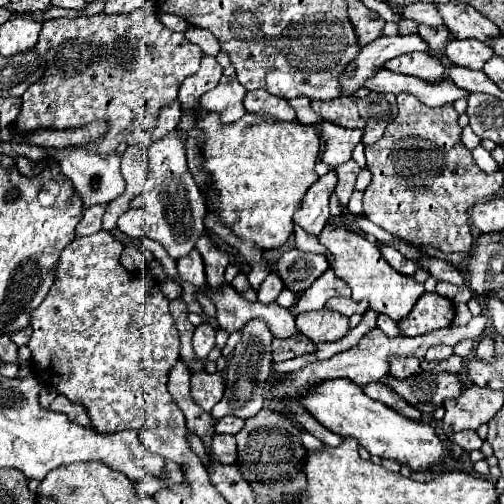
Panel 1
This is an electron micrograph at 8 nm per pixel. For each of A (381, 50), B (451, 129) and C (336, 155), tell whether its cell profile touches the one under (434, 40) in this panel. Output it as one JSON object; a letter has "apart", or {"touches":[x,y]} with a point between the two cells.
{"A":{"touches":[425,41]},"B":"apart","C":"apart"}

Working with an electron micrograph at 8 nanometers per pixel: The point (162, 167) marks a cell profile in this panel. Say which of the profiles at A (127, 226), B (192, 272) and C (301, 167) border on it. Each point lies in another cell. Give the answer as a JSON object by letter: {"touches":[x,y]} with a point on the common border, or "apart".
{"A":{"touches":[143,222]},"B":{"touches":[185,255]},"C":{"touches":[206,205]}}

